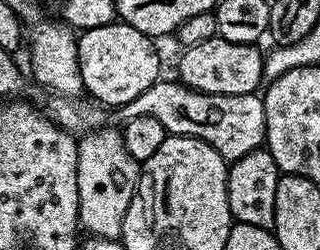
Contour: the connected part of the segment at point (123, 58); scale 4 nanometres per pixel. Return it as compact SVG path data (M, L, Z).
M114 22L80 33L77 49L84 91L90 92L94 96L90 97L101 106L131 103L156 83L163 72L153 40L132 28L130 24Z

